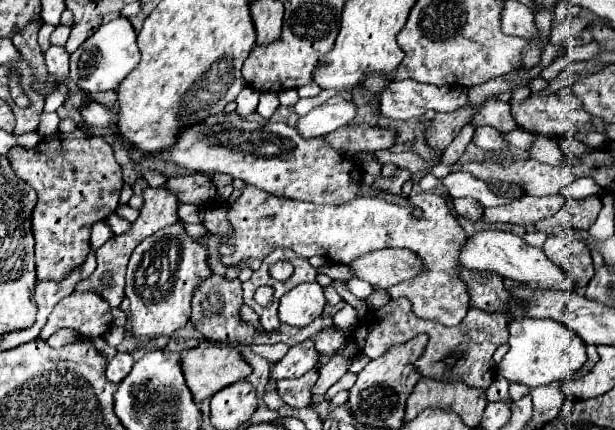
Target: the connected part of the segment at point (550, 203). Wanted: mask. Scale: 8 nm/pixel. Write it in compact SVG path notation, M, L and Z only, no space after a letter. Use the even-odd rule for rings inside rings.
M525 194L511 204L497 206L497 208L485 208L485 222L513 222L513 224L535 224L547 216L553 216L567 198L563 194L551 194L551 196L531 196Z

